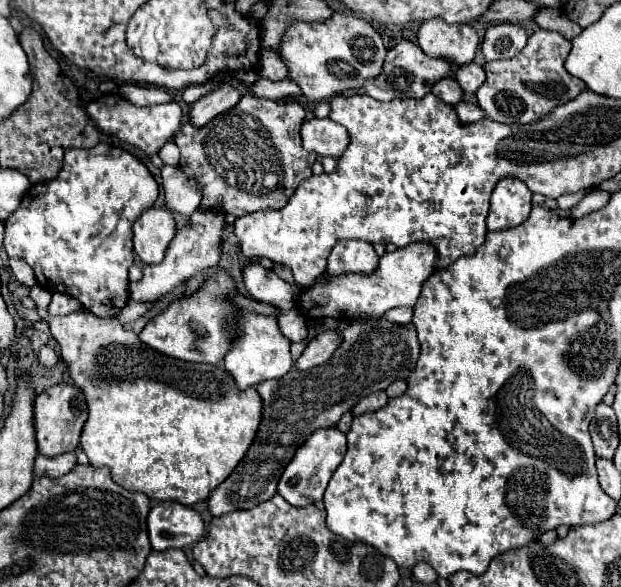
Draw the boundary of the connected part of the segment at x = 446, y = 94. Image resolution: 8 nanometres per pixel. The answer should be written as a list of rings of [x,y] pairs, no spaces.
[[[452,76],[436,82],[432,92],[434,92],[434,96],[438,96],[440,100],[444,100],[446,104],[452,104],[452,106],[464,100],[464,90],[458,86],[458,82]]]

